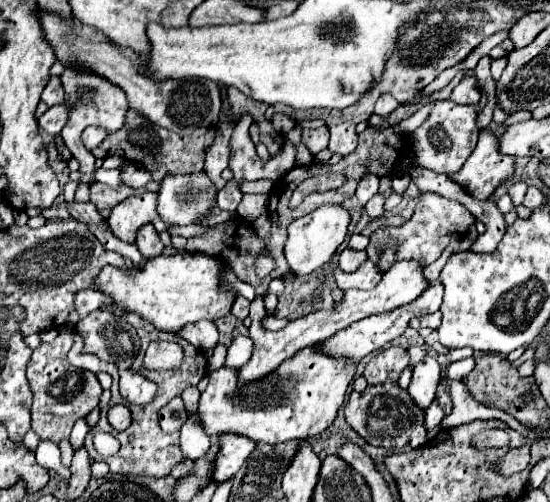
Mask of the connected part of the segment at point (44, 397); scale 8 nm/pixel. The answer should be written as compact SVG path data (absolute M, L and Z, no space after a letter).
M59 332L57 338L51 342L51 344L41 344L33 350L33 356L27 364L27 378L31 382L31 390L33 390L33 406L31 406L31 428L33 432L41 438L41 440L49 440L49 442L55 442L55 444L61 444L63 440L69 440L69 434L71 434L71 428L73 424L81 418L81 416L87 416L97 404L99 404L99 398L103 394L103 388L99 384L99 378L95 372L91 370L81 370L81 368L75 368L69 364L67 360L67 352L71 350L73 346L73 338L75 338L75 332Z

